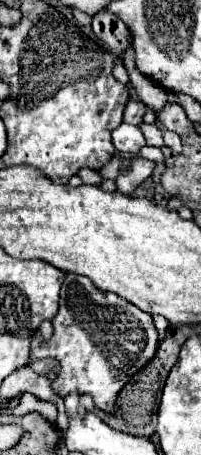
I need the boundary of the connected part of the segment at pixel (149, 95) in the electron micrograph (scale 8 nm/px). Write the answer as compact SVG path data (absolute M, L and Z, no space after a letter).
M129 40L127 50L123 52L123 64L125 64L127 72L129 72L131 84L133 84L135 92L137 92L139 100L141 100L145 106L149 106L155 114L161 112L161 110L165 108L165 104L167 104L167 94L165 94L161 88L157 88L149 78L145 78L145 76L137 70L137 66L135 66L135 62L133 62L133 42L131 42L131 40Z

